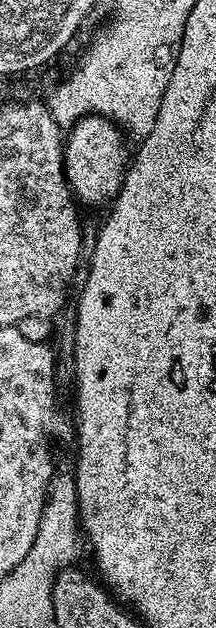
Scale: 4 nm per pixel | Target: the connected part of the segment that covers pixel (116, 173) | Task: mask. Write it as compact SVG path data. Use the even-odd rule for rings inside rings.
M81 117L68 131L64 141L66 182L83 206L102 204L105 206L118 196L122 176L126 173L128 164L126 144L128 141L122 130L106 117Z

